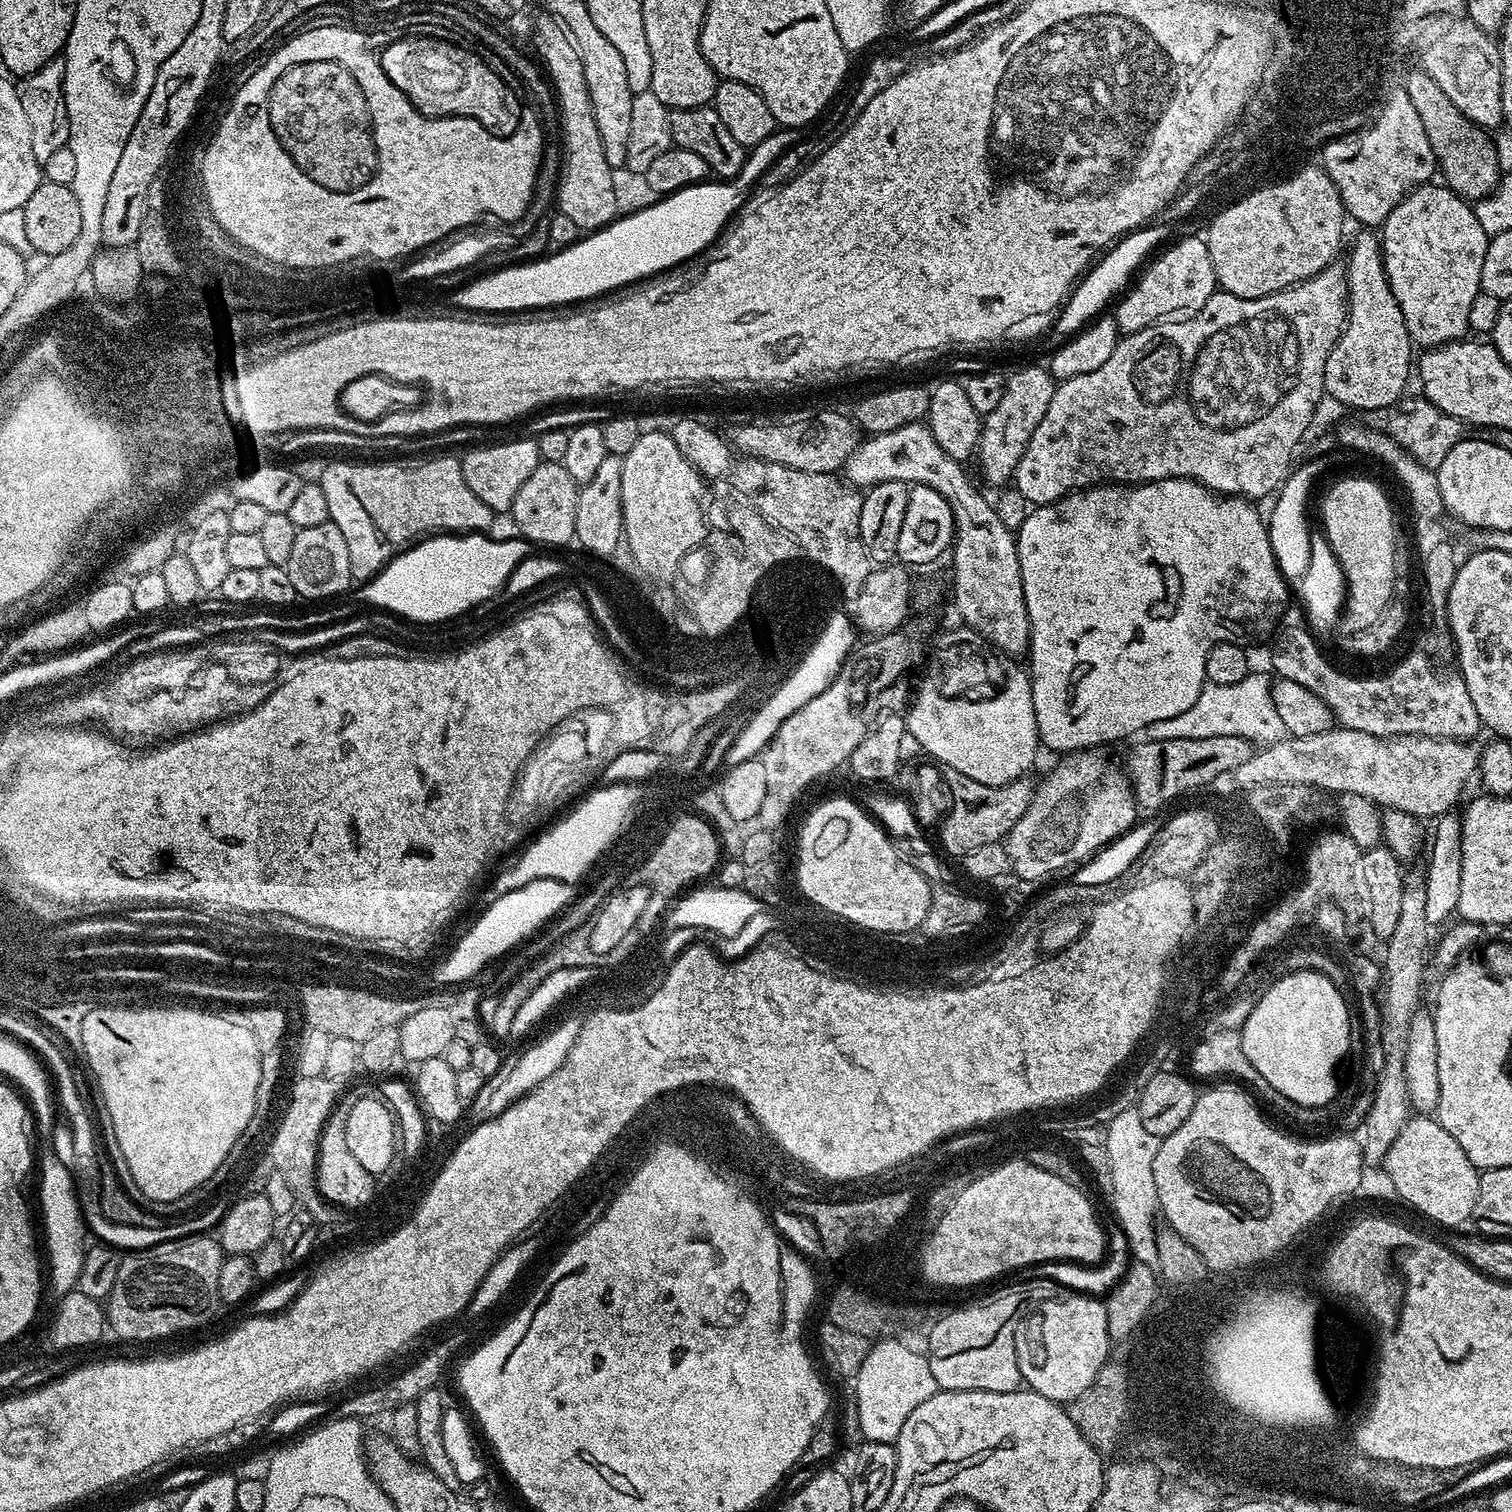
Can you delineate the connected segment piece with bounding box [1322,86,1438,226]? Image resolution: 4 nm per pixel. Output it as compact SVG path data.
M1396 86L1379 110L1369 128L1357 136L1341 135L1327 141L1322 155L1322 167L1338 190L1345 213L1360 226L1383 225L1390 210L1409 192L1429 183L1438 168L1430 138L1426 138L1426 126L1422 126L1422 118L1418 118L1418 110L1414 110L1414 102L1410 102L1403 87Z

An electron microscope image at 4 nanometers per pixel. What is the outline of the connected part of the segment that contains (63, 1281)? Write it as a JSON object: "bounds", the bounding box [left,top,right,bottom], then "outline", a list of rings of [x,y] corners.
{"bounds":[36,1151,86,1298],"outline":[[[50,1151],[50,1152],[44,1152],[43,1155],[41,1157],[39,1157],[38,1172],[39,1172],[39,1168],[40,1168],[40,1178],[39,1178],[39,1180],[36,1180],[36,1186],[40,1190],[44,1190],[44,1191],[48,1192],[48,1200],[44,1203],[44,1208],[46,1211],[40,1217],[42,1224],[44,1224],[44,1236],[43,1236],[43,1232],[42,1232],[42,1238],[43,1238],[43,1241],[44,1241],[44,1238],[46,1240],[46,1250],[48,1252],[48,1260],[47,1260],[47,1256],[46,1256],[46,1270],[47,1270],[47,1273],[48,1273],[48,1270],[50,1272],[50,1284],[52,1286],[53,1292],[55,1293],[54,1296],[59,1298],[61,1296],[65,1296],[68,1292],[73,1291],[79,1285],[82,1262],[84,1261],[84,1254],[86,1251],[86,1243],[84,1244],[84,1232],[85,1232],[85,1236],[86,1236],[86,1225],[83,1220],[83,1213],[80,1210],[79,1200],[77,1200],[77,1198],[76,1198],[75,1184],[73,1182],[71,1169],[69,1168],[69,1165],[66,1162],[63,1163],[56,1155],[57,1155],[57,1153],[55,1151]]]}

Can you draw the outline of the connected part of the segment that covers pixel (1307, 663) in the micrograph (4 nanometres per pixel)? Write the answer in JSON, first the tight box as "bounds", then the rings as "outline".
{"bounds":[1272,626,1482,741],"outline":[[[1284,626],[1275,635],[1276,644],[1272,650],[1272,666],[1281,679],[1298,682],[1316,697],[1322,698],[1331,710],[1335,721],[1343,728],[1361,730],[1371,736],[1392,739],[1395,736],[1430,736],[1436,739],[1453,739],[1469,741],[1482,730],[1478,712],[1466,689],[1464,677],[1453,672],[1448,677],[1436,672],[1431,660],[1424,654],[1416,652],[1406,657],[1390,673],[1378,678],[1358,678],[1340,672],[1320,652],[1315,635],[1305,626]]]}

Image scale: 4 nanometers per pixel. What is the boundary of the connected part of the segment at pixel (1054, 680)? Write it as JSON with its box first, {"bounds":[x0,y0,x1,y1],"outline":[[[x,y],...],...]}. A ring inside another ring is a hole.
{"bounds":[1016,478,1290,754],"outline":[[[1170,478],[1169,480],[1149,480],[1135,486],[1129,486],[1124,482],[1104,482],[1099,486],[1070,492],[1062,499],[1054,501],[1053,504],[1037,507],[1026,518],[1016,536],[1016,549],[1020,555],[1024,601],[1026,602],[1026,610],[1028,611],[1030,626],[1032,627],[1032,642],[1030,645],[1030,657],[1032,656],[1032,668],[1030,667],[1032,701],[1034,702],[1034,714],[1036,715],[1036,731],[1040,733],[1040,744],[1043,747],[1053,748],[1056,754],[1083,752],[1086,748],[1109,746],[1108,744],[1114,743],[1115,740],[1124,740],[1127,736],[1134,735],[1135,732],[1143,733],[1154,722],[1162,722],[1166,718],[1174,718],[1178,714],[1182,714],[1182,710],[1190,710],[1190,706],[1194,706],[1198,694],[1204,689],[1206,683],[1206,658],[1215,644],[1244,644],[1249,642],[1248,640],[1260,640],[1263,636],[1269,635],[1271,637],[1277,631],[1285,608],[1290,604],[1290,599],[1288,599],[1290,586],[1285,582],[1284,575],[1280,573],[1280,568],[1276,565],[1272,543],[1268,537],[1268,525],[1265,517],[1260,517],[1251,507],[1255,508],[1247,499],[1239,496],[1217,494],[1211,488],[1207,488],[1205,484],[1200,484],[1196,480]]]}

